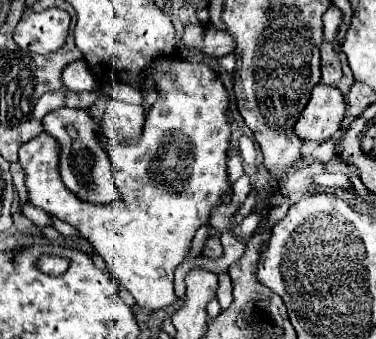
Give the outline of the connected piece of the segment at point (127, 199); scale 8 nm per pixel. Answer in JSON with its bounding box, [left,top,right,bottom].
[20,54,232,312]

